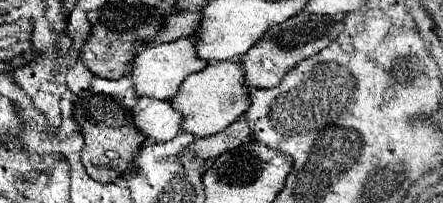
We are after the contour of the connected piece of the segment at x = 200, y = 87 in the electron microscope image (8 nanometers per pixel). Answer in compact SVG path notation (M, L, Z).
M213 61L203 71L189 75L169 103L183 115L181 131L195 137L207 137L229 127L249 107L249 93L243 81L243 71L233 61Z

